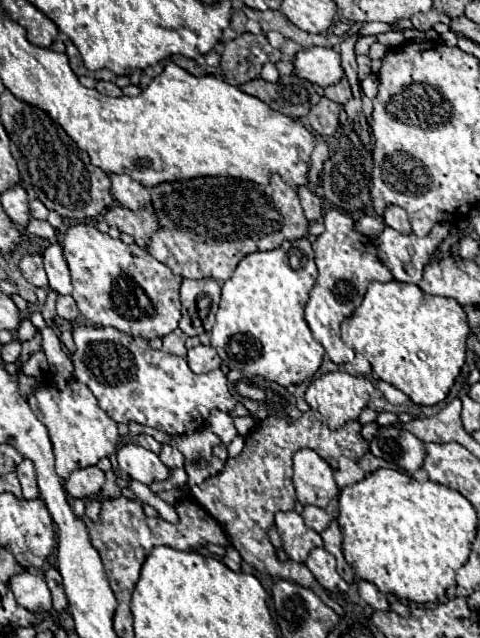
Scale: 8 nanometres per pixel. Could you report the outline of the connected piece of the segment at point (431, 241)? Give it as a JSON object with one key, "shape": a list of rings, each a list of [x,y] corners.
{"shape":[[[439,223],[427,237],[403,235],[391,227],[385,227],[377,237],[377,255],[389,267],[397,281],[417,283],[421,281],[421,269],[429,261],[429,253],[437,249],[441,239],[449,235],[449,225]]]}

